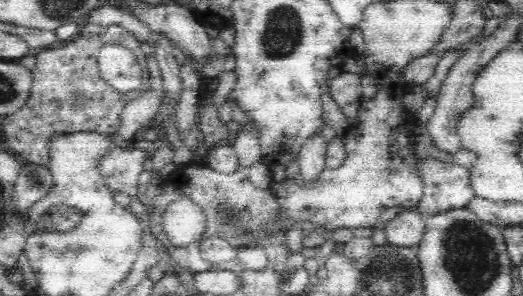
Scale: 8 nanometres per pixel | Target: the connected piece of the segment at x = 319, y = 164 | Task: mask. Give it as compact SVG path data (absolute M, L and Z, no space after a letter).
M322 131L315 132L303 142L297 155L303 186L308 186L325 169L327 144Z

